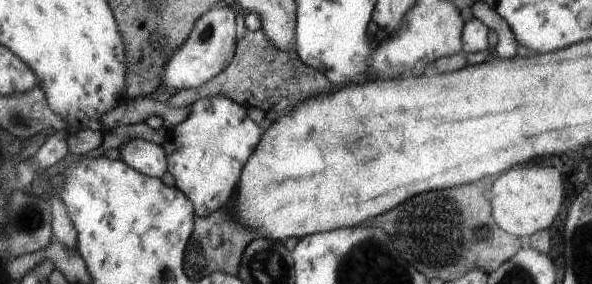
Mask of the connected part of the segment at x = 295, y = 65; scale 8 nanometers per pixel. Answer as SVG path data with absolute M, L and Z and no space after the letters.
M263 29L256 32L247 31L238 42L238 49L231 64L214 79L196 89L187 89L175 93L169 99L171 107L191 106L199 99L222 97L232 99L242 107L259 108L268 115L270 110L282 110L294 107L296 102L316 94L330 92L330 82L318 70L302 62L294 49L278 49L265 34Z

